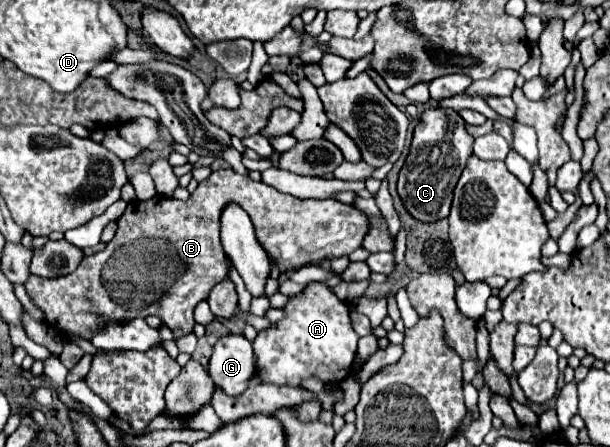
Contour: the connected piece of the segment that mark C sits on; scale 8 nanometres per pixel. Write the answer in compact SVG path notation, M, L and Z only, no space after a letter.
M429 107L421 115L413 133L413 143L407 161L399 173L397 191L407 211L419 221L437 221L449 215L453 189L469 155L473 153L473 137L467 133L459 111L445 107Z

